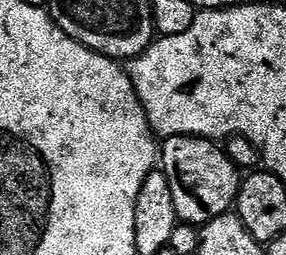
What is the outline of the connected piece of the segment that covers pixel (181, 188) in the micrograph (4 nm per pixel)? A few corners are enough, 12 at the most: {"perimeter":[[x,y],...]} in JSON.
{"perimeter":[[165,138],[158,162],[181,223],[235,207],[242,174],[215,141]]}

